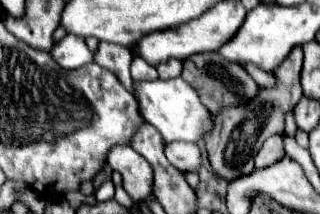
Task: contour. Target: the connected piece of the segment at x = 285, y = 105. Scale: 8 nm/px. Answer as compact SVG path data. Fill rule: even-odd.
M296 46L292 54L272 70L276 84L274 88L260 88L258 94L244 106L228 106L212 114L212 130L204 134L208 160L216 178L232 182L234 178L254 172L254 156L262 148L264 140L284 132L286 114L300 102L300 68L302 68L302 48Z

